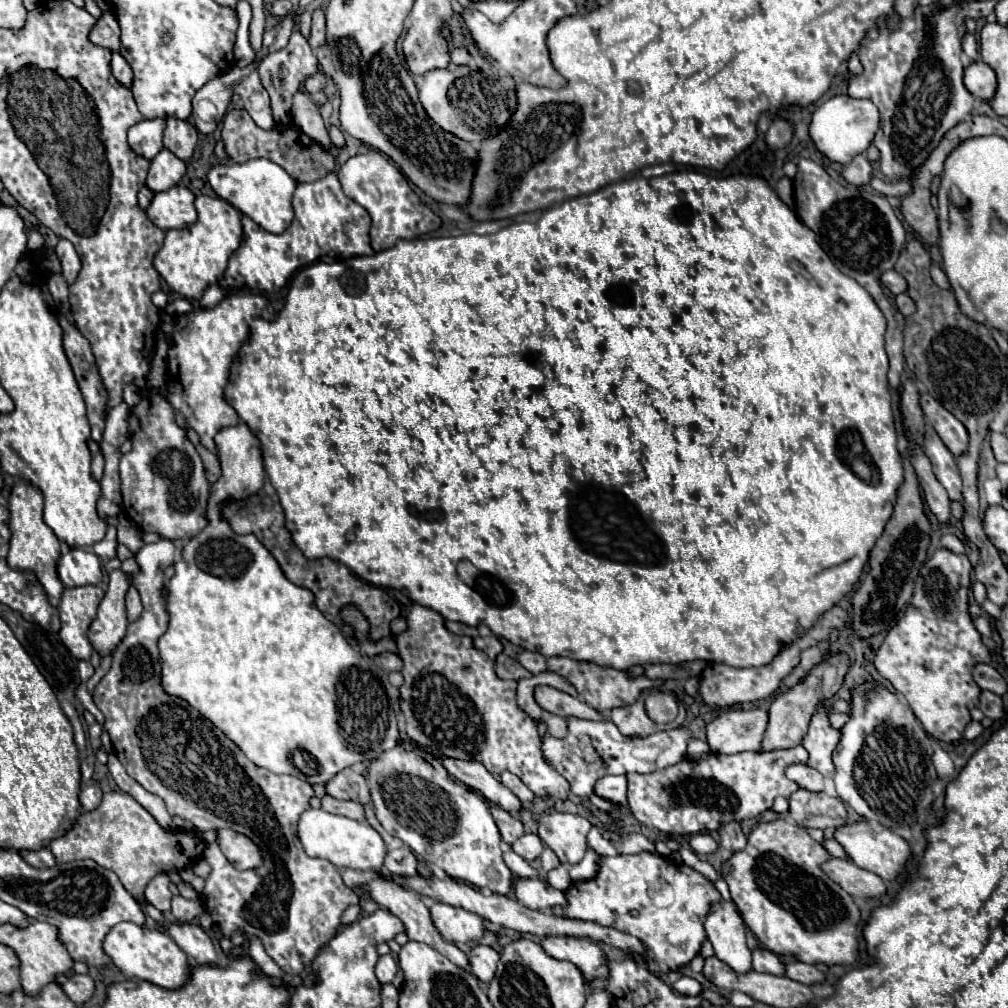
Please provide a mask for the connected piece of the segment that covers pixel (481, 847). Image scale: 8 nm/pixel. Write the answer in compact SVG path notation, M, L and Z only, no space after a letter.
M398 744L396 748L382 752L370 762L366 780L370 786L376 818L386 832L408 844L416 856L424 858L430 864L436 864L450 878L464 880L468 884L474 884L476 888L490 888L496 894L508 894L512 890L514 876L502 860L502 840L490 814L488 802L466 784L456 782L438 760L426 760L416 752L408 752L404 744Z

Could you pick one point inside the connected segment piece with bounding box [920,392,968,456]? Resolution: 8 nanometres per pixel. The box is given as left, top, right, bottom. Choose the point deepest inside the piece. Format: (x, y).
(952, 431)

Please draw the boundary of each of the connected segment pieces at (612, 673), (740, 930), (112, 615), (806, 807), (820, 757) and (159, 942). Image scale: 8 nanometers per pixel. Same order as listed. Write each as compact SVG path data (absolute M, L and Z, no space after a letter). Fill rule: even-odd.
M530 650L518 652L518 662L526 670L530 670L532 674L546 672L546 670L558 672L560 676L568 678L576 686L576 690L578 690L578 694L580 694L580 698L584 702L588 702L590 706L594 706L594 708L598 708L602 712L612 710L616 706L632 704L638 698L640 692L650 690L650 688L658 688L658 686L664 684L664 680L650 680L644 674L632 678L626 670L614 670L614 668L602 668L602 672L600 672L600 668L596 664L592 664L592 662L578 662L578 660L570 660L570 658L558 658L558 656L556 658L548 658L544 654L540 654L540 652L530 652Z
M720 900L712 904L704 928L722 962L740 974L752 970L750 950L746 946L746 926L734 902Z
M122 570L110 574L110 584L104 600L100 602L98 614L88 630L88 640L100 656L110 656L114 648L126 636L128 620L124 608L124 596L128 590L128 576Z
M798 788L790 796L790 818L802 828L838 828L846 822L846 806L840 798L824 792L808 792Z
M818 708L816 714L812 716L812 720L810 720L810 728L808 728L808 734L804 736L804 748L806 748L808 754L810 754L810 758L808 758L808 766L816 768L816 770L818 770L822 776L826 776L826 778L832 778L832 776L834 776L832 752L834 752L834 748L836 748L836 744L838 744L838 740L840 740L840 732L834 730L834 728L830 728L826 714L828 714L828 710Z
M120 922L116 924L108 936L104 938L104 952L110 956L110 960L118 966L118 970L126 978L140 978L148 980L162 988L180 988L186 984L190 976L190 962L188 956L176 946L176 942L160 930L150 930L146 926L138 926L132 922Z

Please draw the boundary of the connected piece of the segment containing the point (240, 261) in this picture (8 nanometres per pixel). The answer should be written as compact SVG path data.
M334 172L328 176L304 182L296 186L294 192L294 220L282 234L270 234L262 226L258 226L248 216L242 216L244 240L240 248L230 256L228 270L218 282L226 290L262 290L274 292L282 288L288 278L306 264L322 256L336 256L336 260L348 260L352 256L372 256L370 248L370 224L372 218L368 212L350 200L340 186L340 180Z

